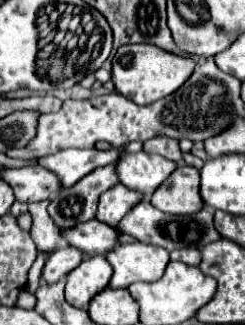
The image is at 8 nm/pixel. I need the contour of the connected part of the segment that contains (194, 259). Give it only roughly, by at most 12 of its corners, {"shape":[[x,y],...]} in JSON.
{"shape":[[197,248],[173,250],[171,260],[199,266],[201,254]]}

